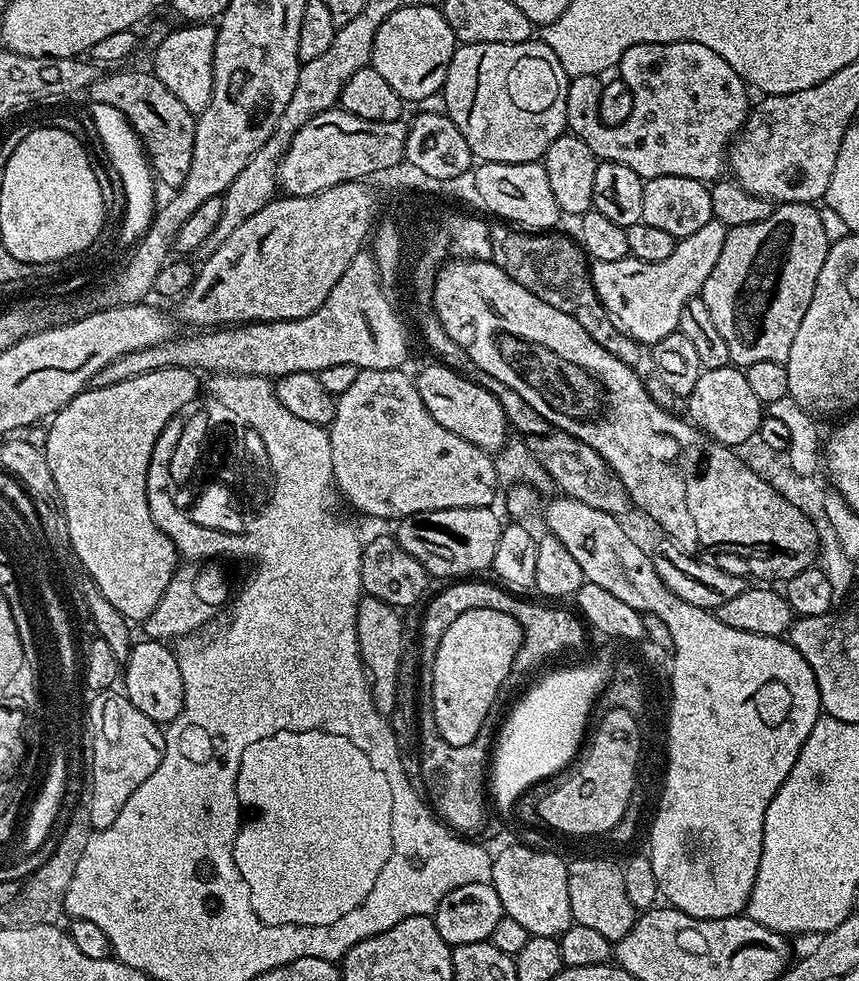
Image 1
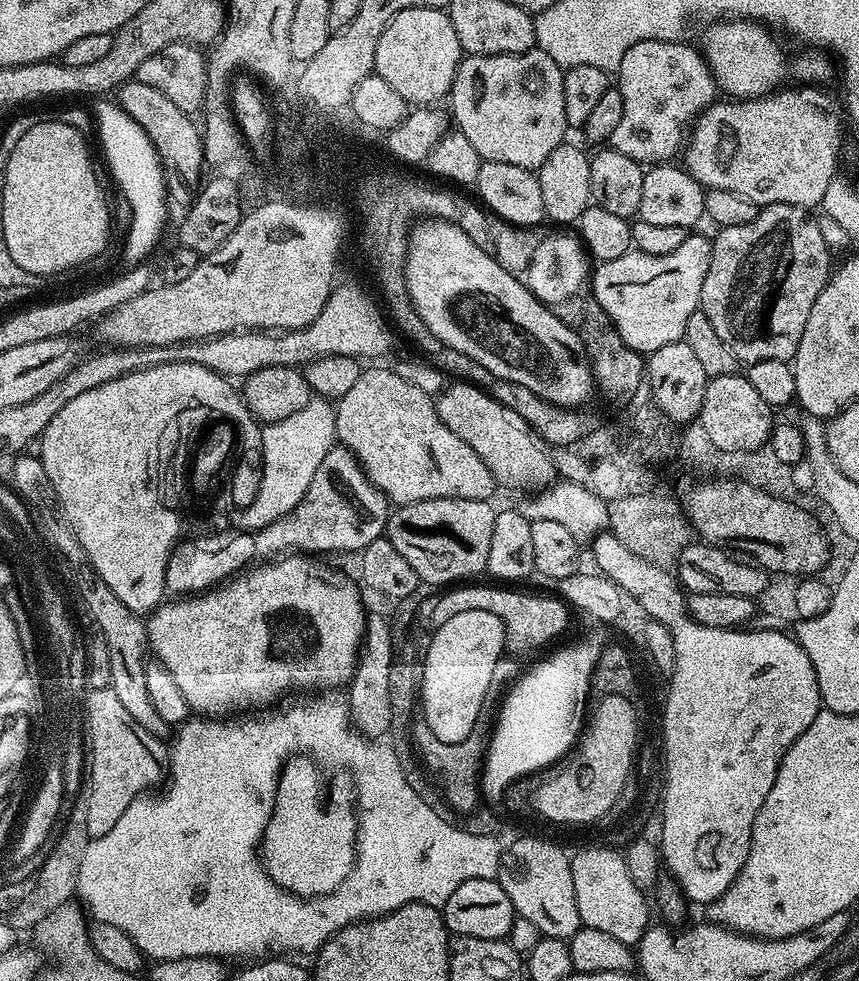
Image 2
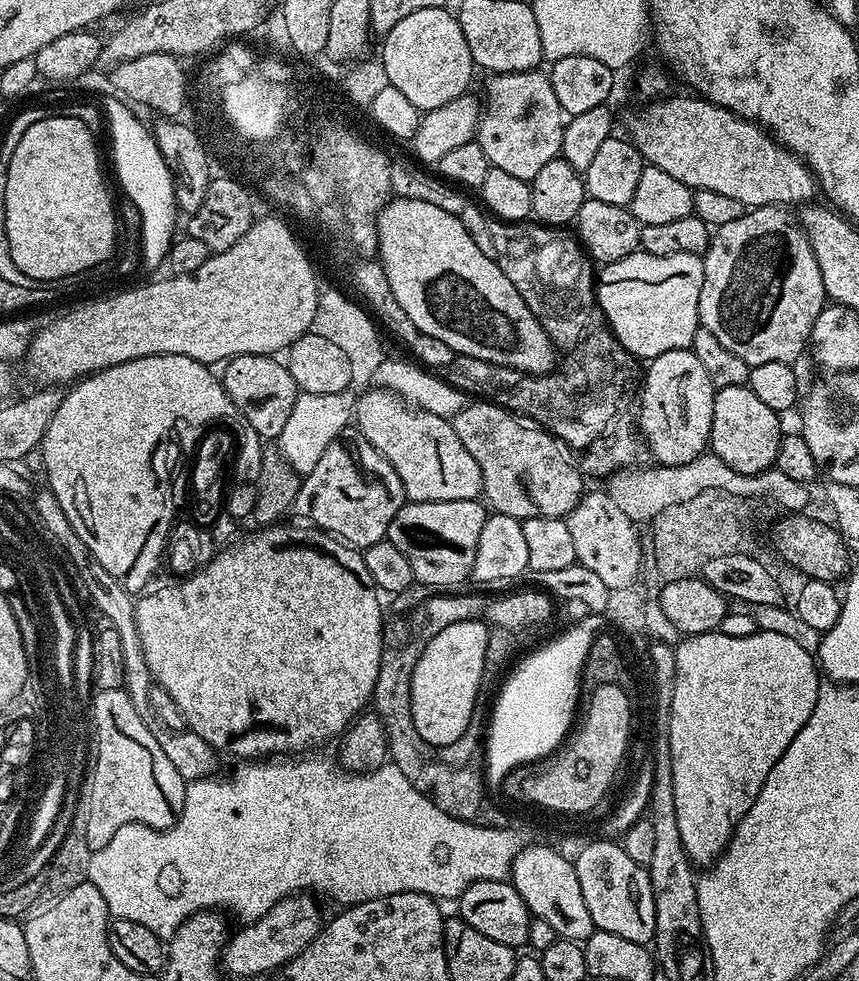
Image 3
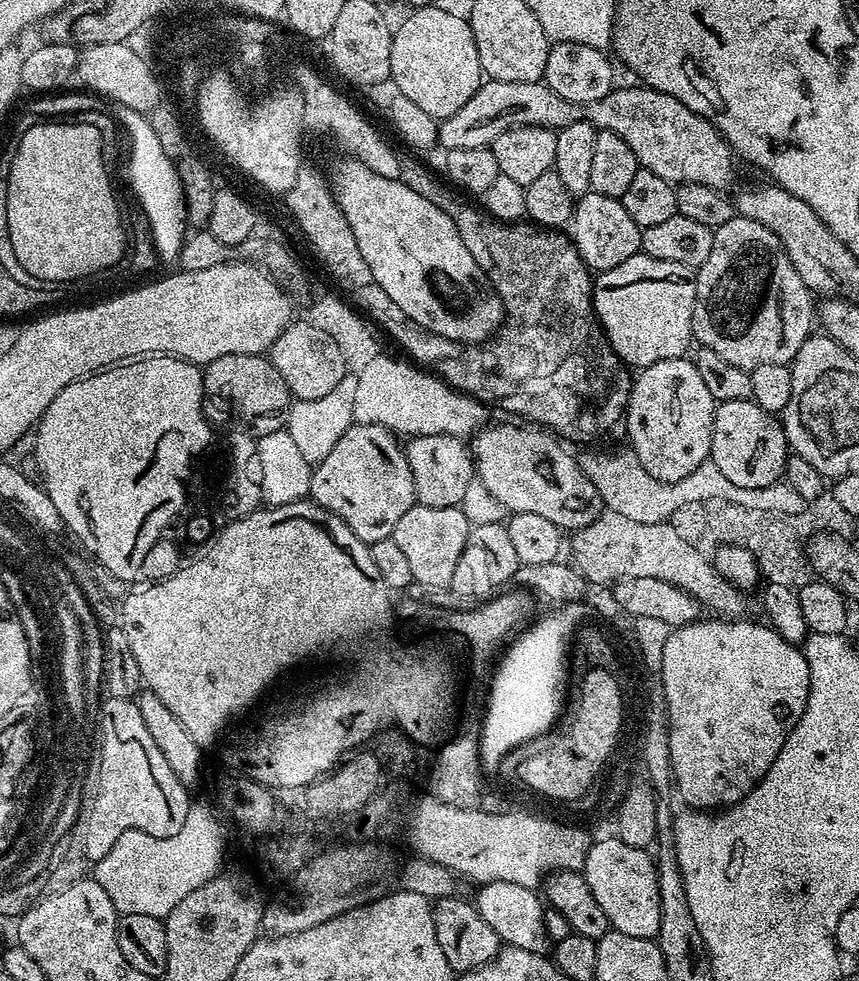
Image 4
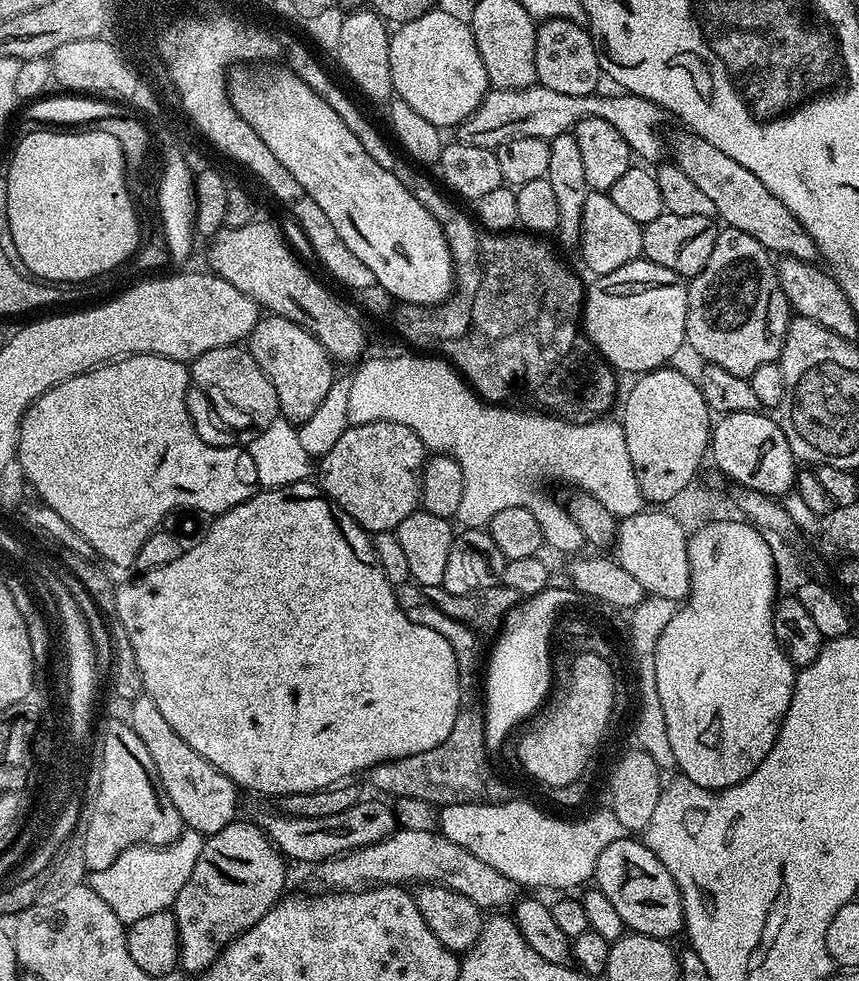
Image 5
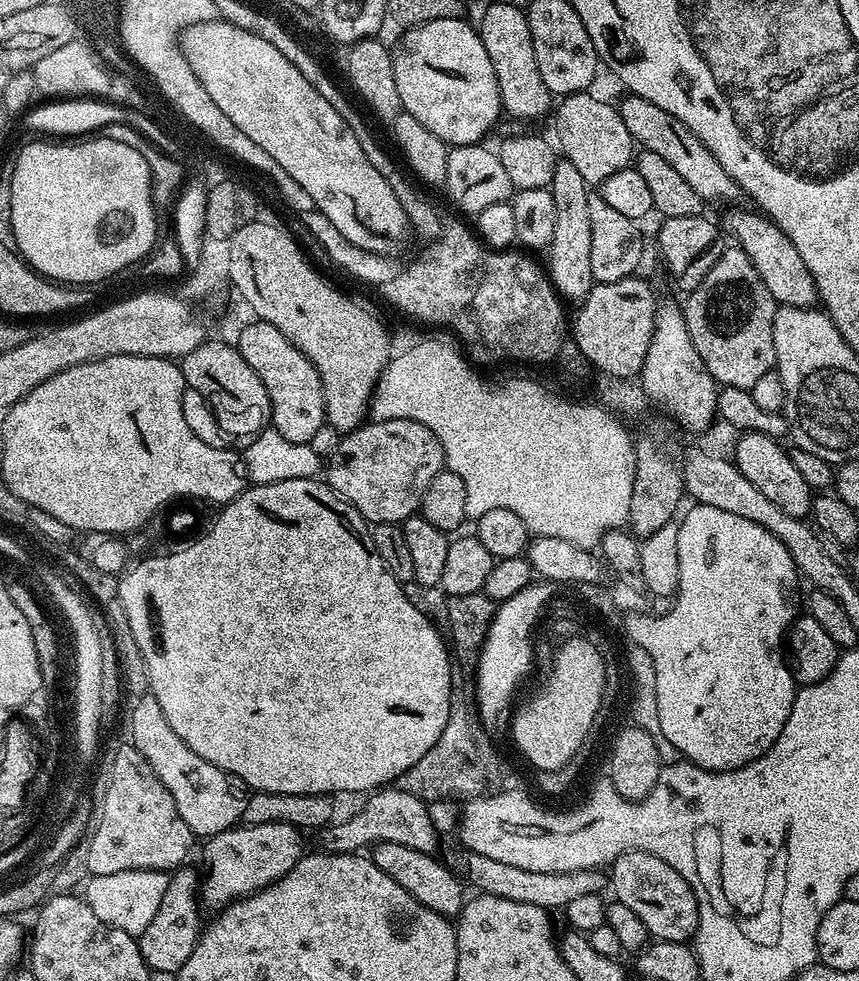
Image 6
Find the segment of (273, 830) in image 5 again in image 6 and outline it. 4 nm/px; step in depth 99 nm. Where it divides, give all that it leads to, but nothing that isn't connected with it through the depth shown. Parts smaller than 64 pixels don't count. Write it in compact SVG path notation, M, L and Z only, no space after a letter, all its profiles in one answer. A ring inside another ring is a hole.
M385 786L369 795L368 800L349 820L333 822L319 833L323 851L359 853L377 844L398 842L398 846L410 846L419 852L435 853L438 833L428 813L428 804L414 794L393 786Z

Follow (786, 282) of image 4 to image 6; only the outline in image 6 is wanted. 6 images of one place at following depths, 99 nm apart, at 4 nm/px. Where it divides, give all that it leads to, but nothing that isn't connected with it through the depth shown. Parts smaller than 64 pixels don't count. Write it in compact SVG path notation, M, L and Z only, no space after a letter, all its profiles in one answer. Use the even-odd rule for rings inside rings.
M725 247L706 278L702 278L702 282L693 292L687 293L685 300L688 301L682 304L682 311L686 318L686 330L690 330L690 342L694 342L698 358L702 358L706 370L710 370L717 385L750 390L754 382L762 378L762 374L775 369L774 314L778 305L770 290L766 290L766 282L762 282L758 270L754 270L750 258L740 247Z

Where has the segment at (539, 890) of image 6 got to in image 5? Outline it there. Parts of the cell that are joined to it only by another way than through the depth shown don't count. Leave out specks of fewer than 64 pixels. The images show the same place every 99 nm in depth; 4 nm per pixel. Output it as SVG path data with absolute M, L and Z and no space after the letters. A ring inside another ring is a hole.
M400 828L377 844L356 848L343 856L333 856L331 860L321 860L315 865L314 872L320 879L321 889L342 892L354 892L382 884L441 884L450 890L458 890L458 894L466 894L466 898L470 898L470 902L477 904L481 910L507 909L504 907L508 903L509 907L518 896L518 885L506 878L506 874L498 874L494 866L486 866L486 862L474 858L474 854L462 850L462 846L450 842L439 831Z

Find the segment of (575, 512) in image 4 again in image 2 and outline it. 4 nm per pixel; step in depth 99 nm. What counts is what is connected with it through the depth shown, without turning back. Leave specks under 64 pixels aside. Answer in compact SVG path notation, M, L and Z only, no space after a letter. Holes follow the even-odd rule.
M452 382L435 397L438 418L450 430L458 434L490 470L497 485L508 488L545 489L557 479L558 473L551 455L544 453L545 445L541 443L526 421L495 400L492 394L481 390L475 384Z

